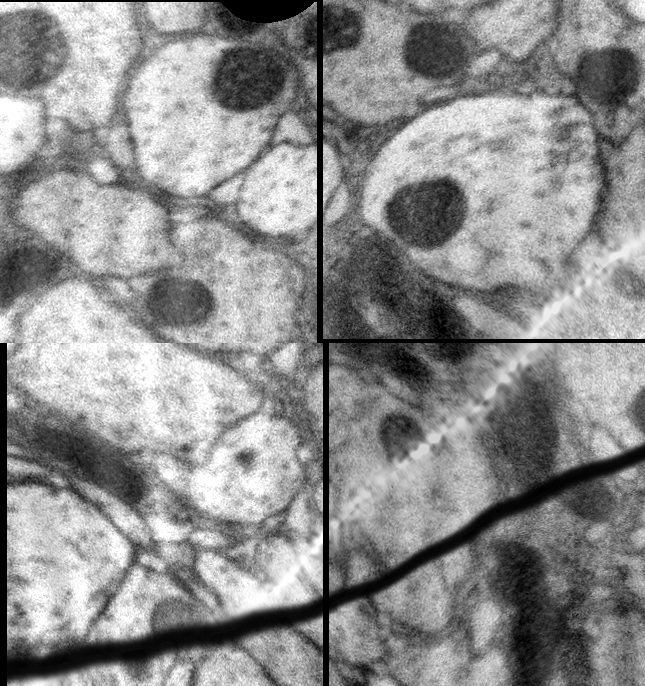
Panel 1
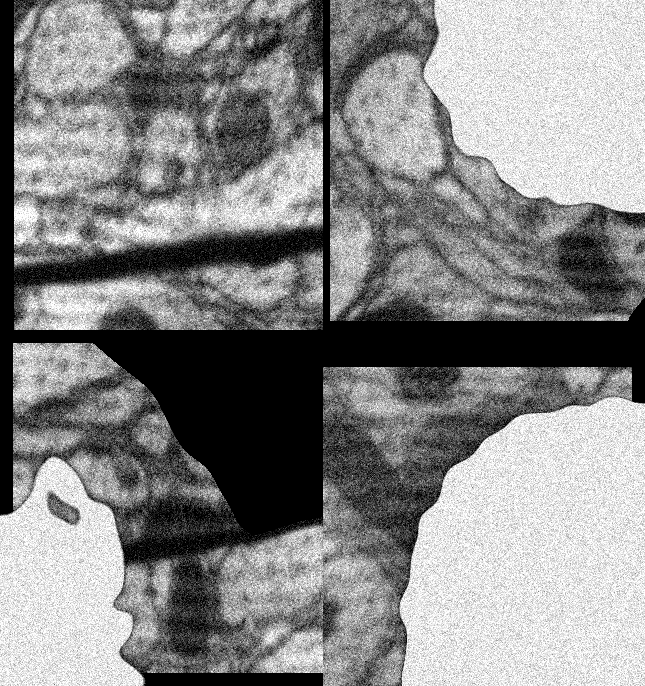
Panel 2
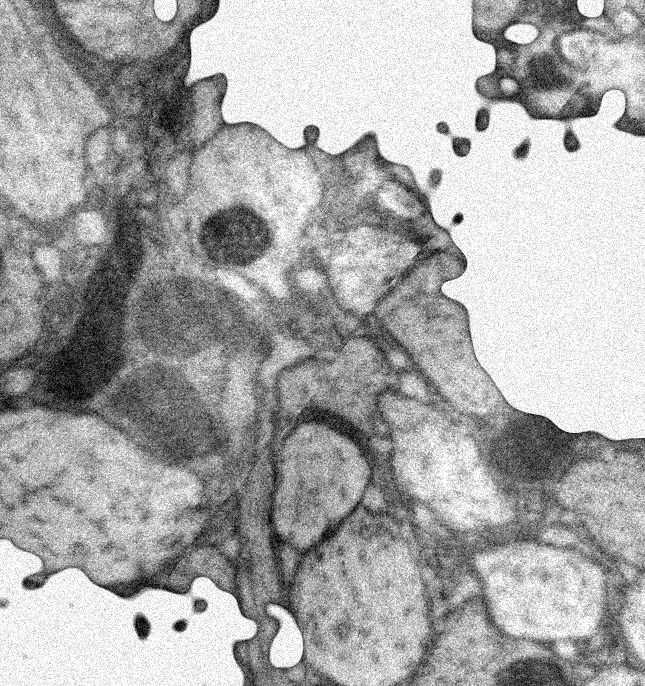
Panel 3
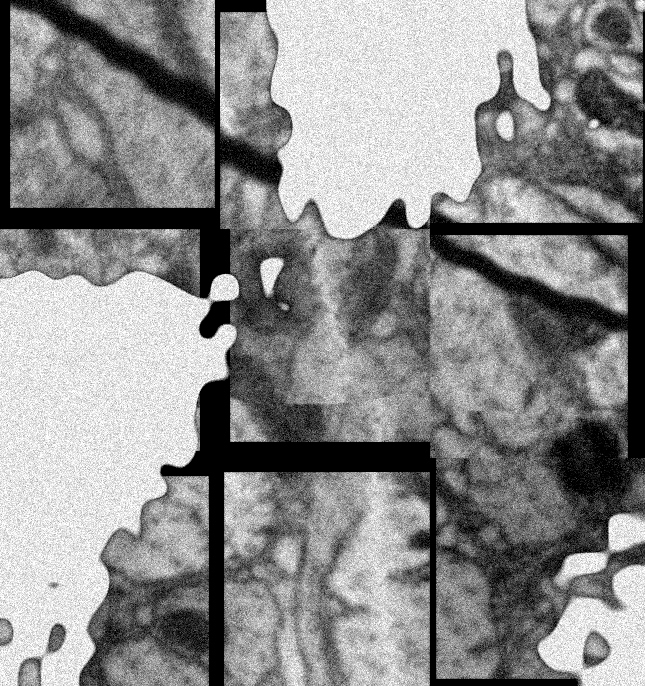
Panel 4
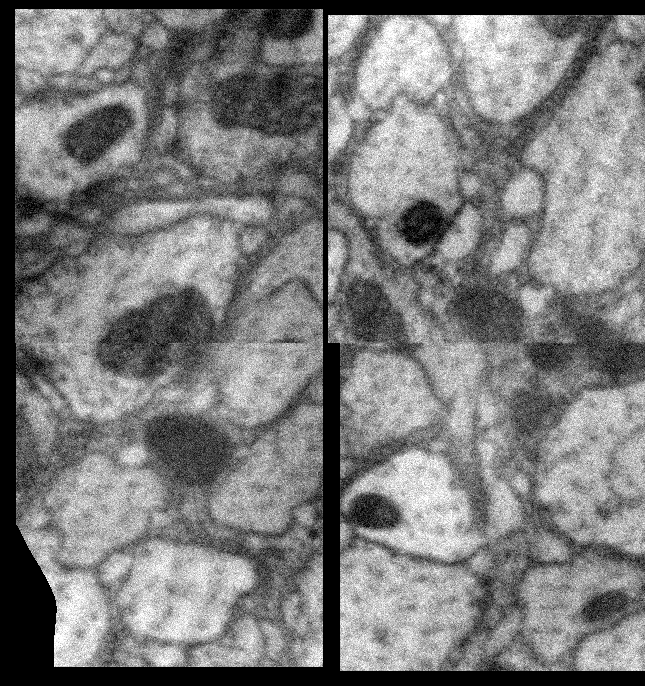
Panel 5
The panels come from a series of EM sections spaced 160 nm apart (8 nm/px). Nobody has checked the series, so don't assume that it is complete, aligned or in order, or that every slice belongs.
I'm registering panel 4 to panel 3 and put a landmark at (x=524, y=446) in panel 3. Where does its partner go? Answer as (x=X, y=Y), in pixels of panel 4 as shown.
(x=605, y=471)

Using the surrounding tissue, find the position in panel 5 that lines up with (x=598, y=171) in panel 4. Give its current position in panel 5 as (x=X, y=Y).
(x=127, y=191)

